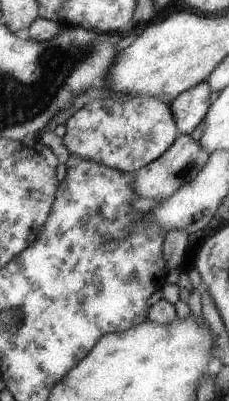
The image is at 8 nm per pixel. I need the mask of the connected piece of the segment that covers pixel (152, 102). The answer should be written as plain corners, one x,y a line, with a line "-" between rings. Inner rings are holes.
131,97
131,100
95,99
85,104
65,123
64,145
70,154
93,159
113,169
128,173
156,161
181,135
172,109
155,97

